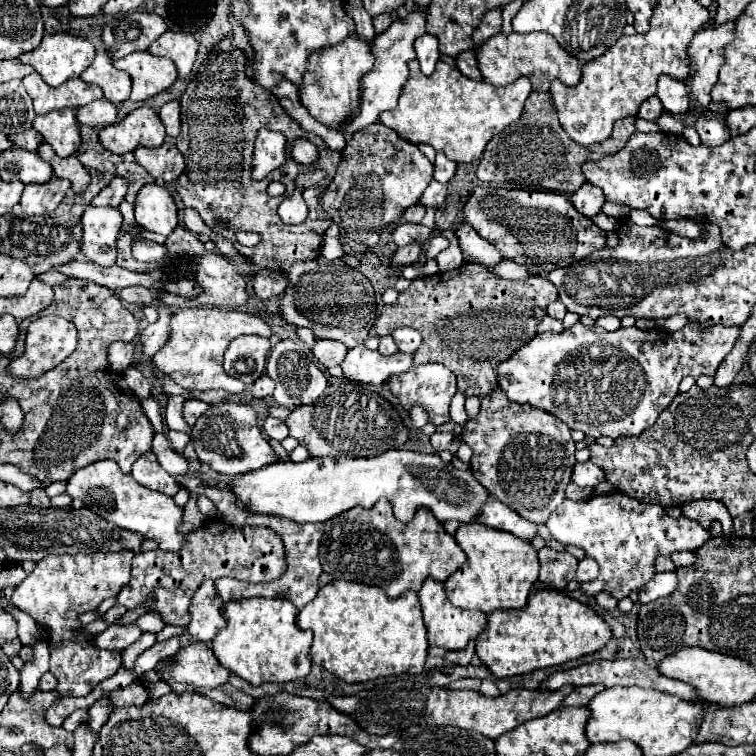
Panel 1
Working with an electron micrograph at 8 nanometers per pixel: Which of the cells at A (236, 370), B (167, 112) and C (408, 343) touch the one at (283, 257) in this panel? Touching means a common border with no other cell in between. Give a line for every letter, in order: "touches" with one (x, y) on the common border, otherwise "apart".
A: apart
B: touches (180, 121)
C: apart

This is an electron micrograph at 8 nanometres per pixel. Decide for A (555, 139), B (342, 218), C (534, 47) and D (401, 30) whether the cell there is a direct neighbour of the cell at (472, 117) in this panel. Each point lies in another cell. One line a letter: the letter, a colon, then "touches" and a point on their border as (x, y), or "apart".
A: touches (506, 126)
B: touches (397, 133)
C: touches (511, 83)
D: touches (400, 90)

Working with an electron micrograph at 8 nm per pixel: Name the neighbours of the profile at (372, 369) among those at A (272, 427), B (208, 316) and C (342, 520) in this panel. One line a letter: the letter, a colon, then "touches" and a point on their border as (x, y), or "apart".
A: apart
B: apart
C: apart

